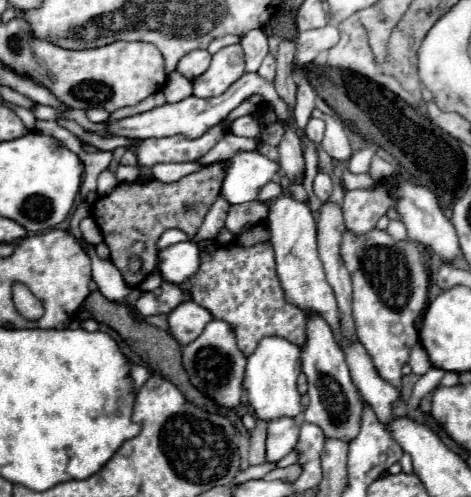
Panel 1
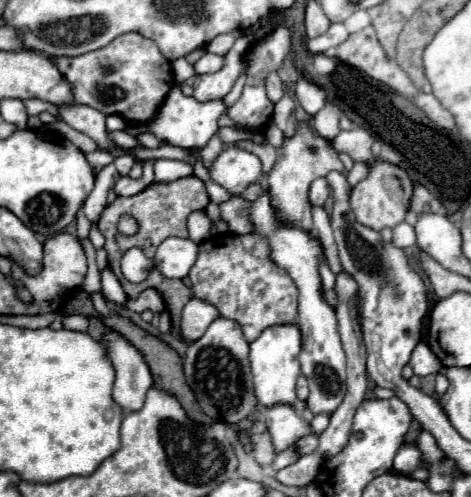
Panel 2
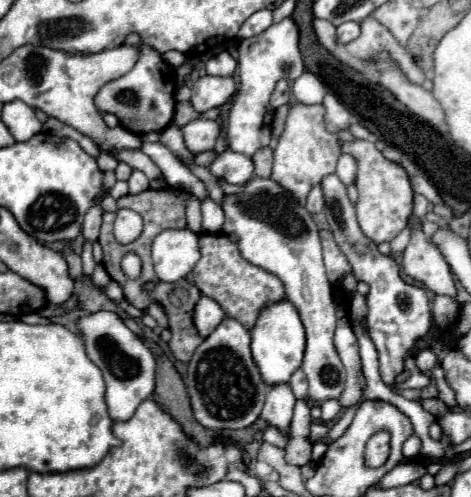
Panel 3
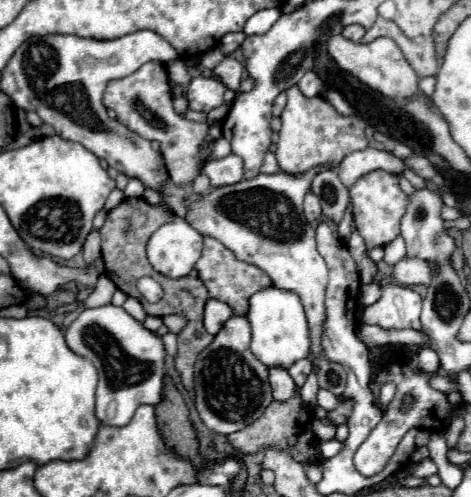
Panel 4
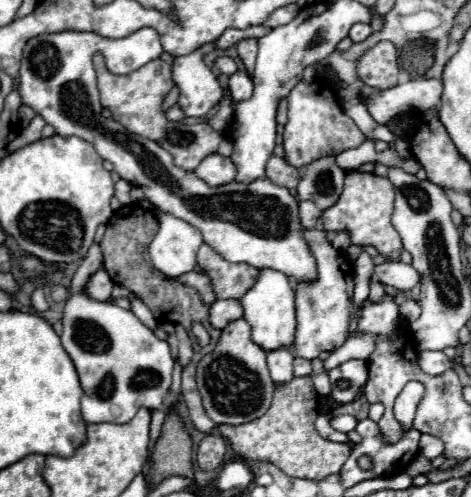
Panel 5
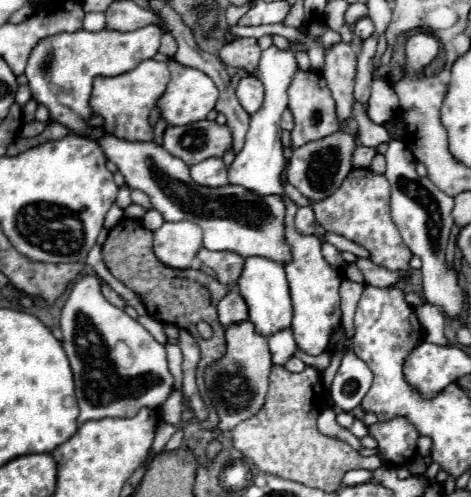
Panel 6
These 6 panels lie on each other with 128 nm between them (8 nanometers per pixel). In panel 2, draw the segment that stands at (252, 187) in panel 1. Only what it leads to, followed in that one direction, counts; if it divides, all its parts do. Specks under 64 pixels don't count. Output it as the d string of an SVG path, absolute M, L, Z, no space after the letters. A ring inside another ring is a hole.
M226 146L208 168L210 178L226 188L232 196L240 196L250 184L262 178L262 162L252 152ZM156 160L154 172L156 182L174 182L182 178L182 168L178 168L178 160Z

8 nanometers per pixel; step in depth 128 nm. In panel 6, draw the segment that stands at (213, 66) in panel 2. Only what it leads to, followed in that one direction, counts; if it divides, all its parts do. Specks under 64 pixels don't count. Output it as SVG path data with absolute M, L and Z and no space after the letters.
M244 76L244 78L238 82L236 96L238 96L242 108L244 108L248 114L252 114L252 112L256 112L256 108L260 108L262 100L264 100L264 86L262 86L260 80L256 80L254 76Z

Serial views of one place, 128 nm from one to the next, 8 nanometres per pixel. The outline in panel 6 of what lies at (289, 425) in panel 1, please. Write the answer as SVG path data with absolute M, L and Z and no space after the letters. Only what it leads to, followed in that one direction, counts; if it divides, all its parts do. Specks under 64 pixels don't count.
M280 330L268 338L270 342L270 352L272 352L272 362L278 366L284 366L294 354L296 354L296 342L292 336L292 330Z

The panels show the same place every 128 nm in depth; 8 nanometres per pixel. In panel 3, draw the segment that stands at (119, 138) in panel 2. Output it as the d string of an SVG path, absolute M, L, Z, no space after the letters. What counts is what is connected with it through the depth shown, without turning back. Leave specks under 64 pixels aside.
M144 142L140 146L140 150L144 154L148 154L152 158L152 162L162 170L168 186L186 188L202 202L208 198L208 190L206 190L204 182L198 180L164 144L160 144L160 142Z

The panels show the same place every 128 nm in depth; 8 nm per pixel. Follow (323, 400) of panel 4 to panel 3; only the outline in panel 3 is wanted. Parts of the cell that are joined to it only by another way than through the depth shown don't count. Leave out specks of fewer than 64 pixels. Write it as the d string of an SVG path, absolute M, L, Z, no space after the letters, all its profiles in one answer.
M328 400L328 402L324 402L322 406L322 422L326 424L326 422L330 422L330 420L334 420L336 416L338 416L338 412L340 412L340 404L338 404L338 400Z

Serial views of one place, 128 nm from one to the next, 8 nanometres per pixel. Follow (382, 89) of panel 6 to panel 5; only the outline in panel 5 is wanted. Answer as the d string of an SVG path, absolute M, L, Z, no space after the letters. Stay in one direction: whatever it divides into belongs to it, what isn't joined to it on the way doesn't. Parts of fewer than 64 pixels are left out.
M414 78L398 84L390 90L376 90L368 96L366 106L370 116L379 124L387 124L390 118L410 110L436 112L440 106L442 82L434 78Z

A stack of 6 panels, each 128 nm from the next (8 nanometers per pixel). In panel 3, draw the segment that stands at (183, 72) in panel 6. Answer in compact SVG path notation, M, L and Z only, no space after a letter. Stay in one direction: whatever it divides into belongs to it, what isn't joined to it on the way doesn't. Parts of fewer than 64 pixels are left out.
M202 76L192 84L192 106L196 112L222 106L236 92L232 76Z

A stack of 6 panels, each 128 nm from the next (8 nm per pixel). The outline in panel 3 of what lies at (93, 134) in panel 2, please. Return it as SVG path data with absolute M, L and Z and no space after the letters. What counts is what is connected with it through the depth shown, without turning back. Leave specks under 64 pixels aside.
M114 150L112 154L114 154L116 160L126 162L126 164L130 164L134 170L144 172L150 180L154 180L154 178L160 176L160 168L158 168L144 152L140 152L140 150Z

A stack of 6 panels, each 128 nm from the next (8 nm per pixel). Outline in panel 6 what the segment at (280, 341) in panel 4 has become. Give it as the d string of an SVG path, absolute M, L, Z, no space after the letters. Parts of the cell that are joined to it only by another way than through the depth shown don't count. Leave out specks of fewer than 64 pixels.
M246 258L244 264L244 272L238 280L238 288L240 294L244 298L244 302L248 304L248 316L250 322L254 324L256 332L264 338L270 338L272 334L290 328L292 322L292 304L290 304L290 292L288 292L288 280L286 280L286 272L282 264L276 264L268 258Z

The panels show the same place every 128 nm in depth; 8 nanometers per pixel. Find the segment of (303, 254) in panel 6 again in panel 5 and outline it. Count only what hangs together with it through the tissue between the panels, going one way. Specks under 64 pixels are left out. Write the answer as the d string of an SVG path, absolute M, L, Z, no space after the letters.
M304 230L304 238L308 240L312 254L318 260L318 278L312 284L296 284L298 330L294 354L314 360L320 356L320 352L334 352L346 342L350 314L354 310L352 302L354 284L352 284L352 262L328 242L324 230Z

